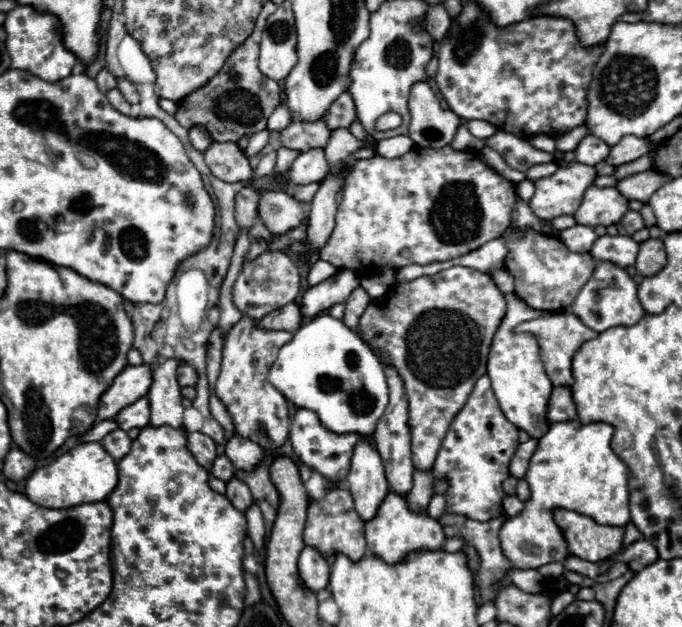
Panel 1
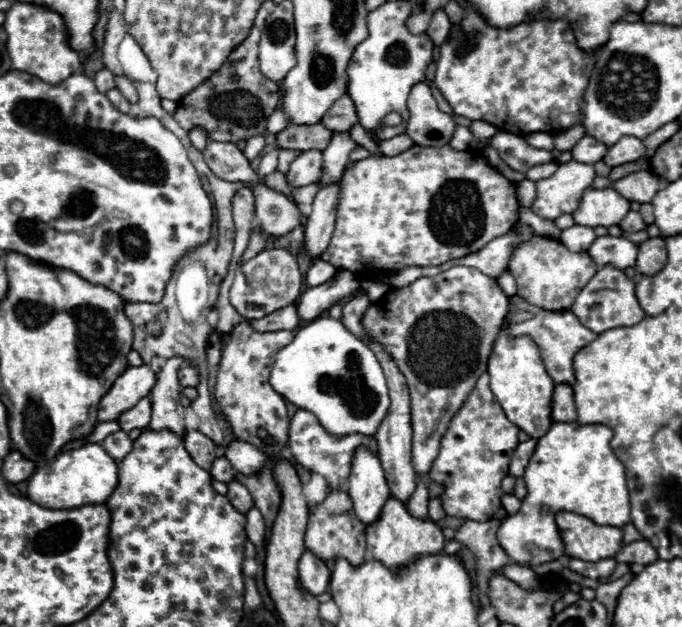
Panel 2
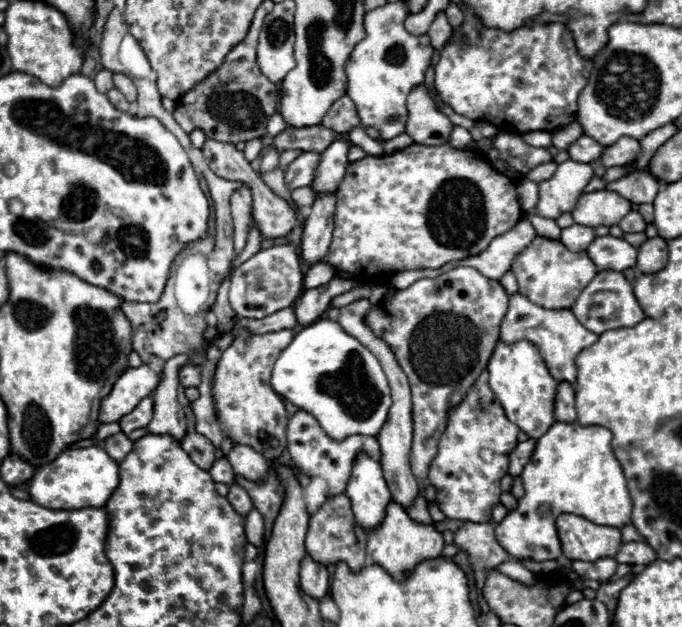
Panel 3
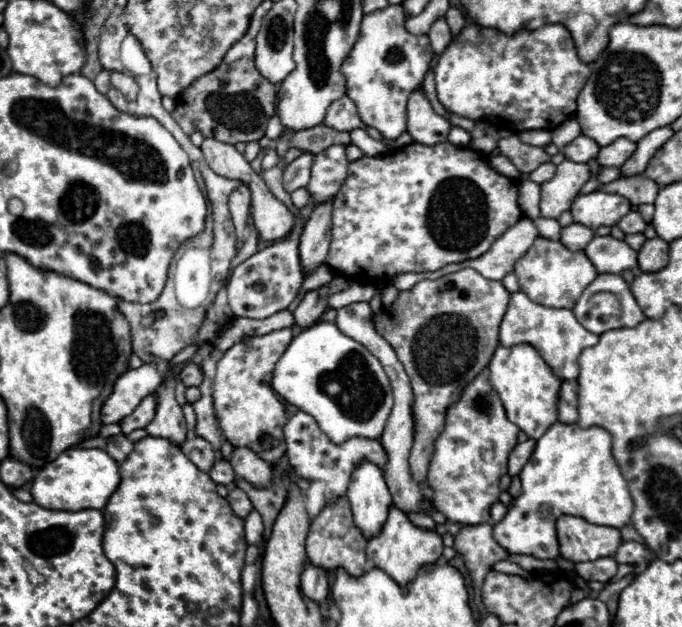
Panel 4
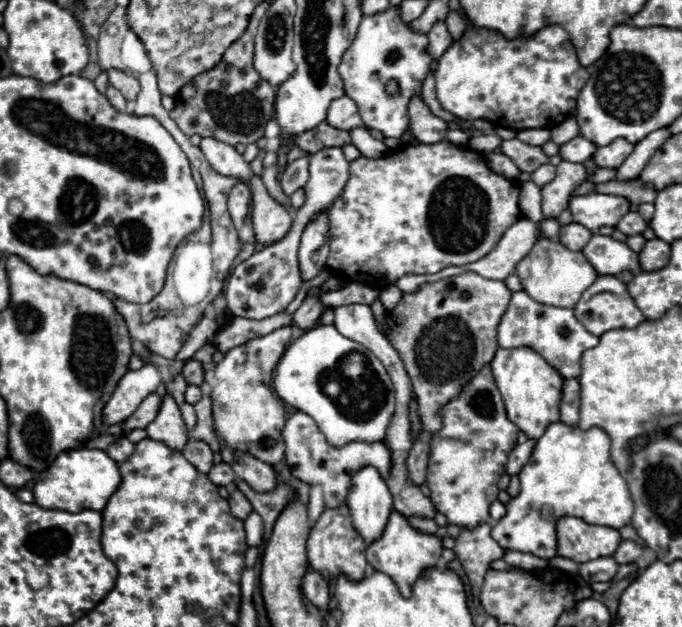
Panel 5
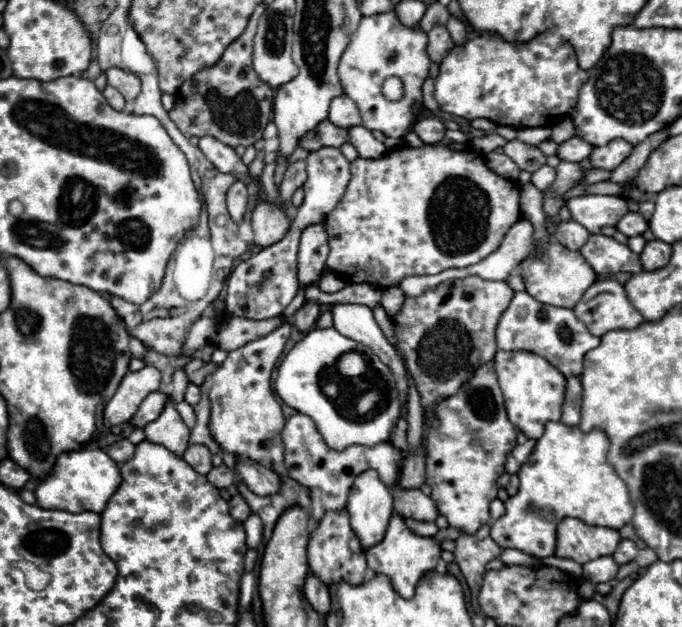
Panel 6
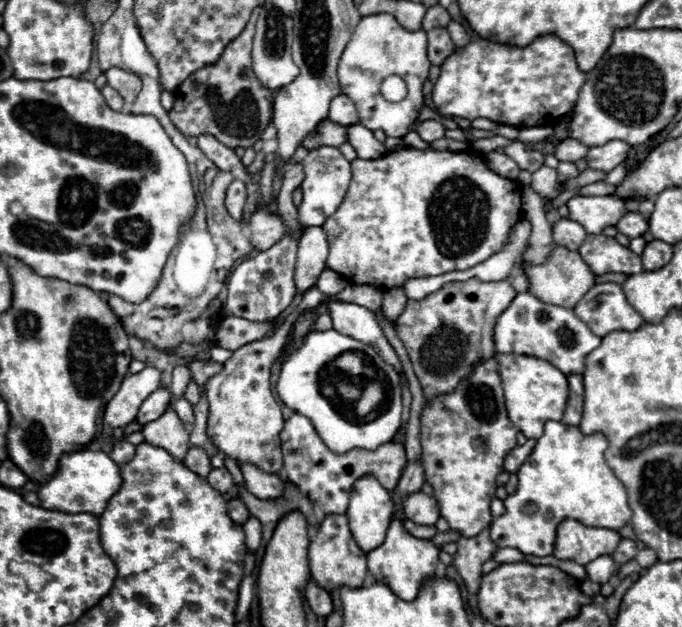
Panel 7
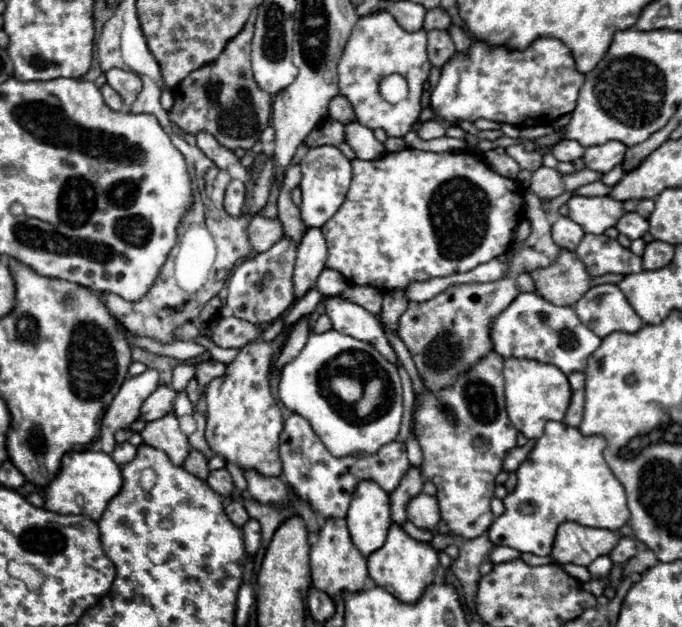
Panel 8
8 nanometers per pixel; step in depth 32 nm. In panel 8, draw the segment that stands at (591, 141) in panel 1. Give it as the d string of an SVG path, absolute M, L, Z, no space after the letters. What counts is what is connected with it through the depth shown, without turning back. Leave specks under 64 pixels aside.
M560 140L554 148L552 148L552 154L556 160L560 162L574 162L578 158L584 156L584 146L576 140Z

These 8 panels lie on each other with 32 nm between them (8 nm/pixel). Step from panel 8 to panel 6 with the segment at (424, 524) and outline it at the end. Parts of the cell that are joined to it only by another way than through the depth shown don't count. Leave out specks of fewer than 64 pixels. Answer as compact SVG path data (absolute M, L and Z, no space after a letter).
M400 472L396 482L390 486L390 492L394 496L394 512L398 512L404 518L414 520L426 520L434 522L438 516L438 508L434 500L426 494L422 494L418 488L404 488L400 484Z

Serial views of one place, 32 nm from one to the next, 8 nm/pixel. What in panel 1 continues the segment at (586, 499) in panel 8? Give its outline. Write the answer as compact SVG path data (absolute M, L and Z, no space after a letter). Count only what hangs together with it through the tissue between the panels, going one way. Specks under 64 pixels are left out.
M566 420L550 424L550 430L540 438L538 450L530 458L530 468L526 474L526 482L530 484L530 500L526 502L522 514L508 518L506 524L500 530L500 542L502 552L510 560L512 568L540 568L550 562L564 562L568 556L566 540L556 526L554 520L546 520L546 512L552 512L556 508L574 510L580 514L588 514L598 524L611 526L625 526L630 521L628 466L612 452L610 440L612 440L614 428L604 422L590 422L582 424L580 420Z

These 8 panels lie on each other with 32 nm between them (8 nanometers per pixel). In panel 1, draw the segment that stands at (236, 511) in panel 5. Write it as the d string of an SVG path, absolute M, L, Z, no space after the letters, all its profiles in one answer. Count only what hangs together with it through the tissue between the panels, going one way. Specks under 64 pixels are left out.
M238 478L226 482L226 496L240 512L246 512L246 508L252 504L252 494L248 492L248 486Z

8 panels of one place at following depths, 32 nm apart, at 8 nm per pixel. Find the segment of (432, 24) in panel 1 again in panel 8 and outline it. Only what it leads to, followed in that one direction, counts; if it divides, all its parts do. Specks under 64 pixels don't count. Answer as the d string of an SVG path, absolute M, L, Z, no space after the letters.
M446 30L428 32L428 60L432 62L432 66L442 68L454 54L456 54L456 48Z

